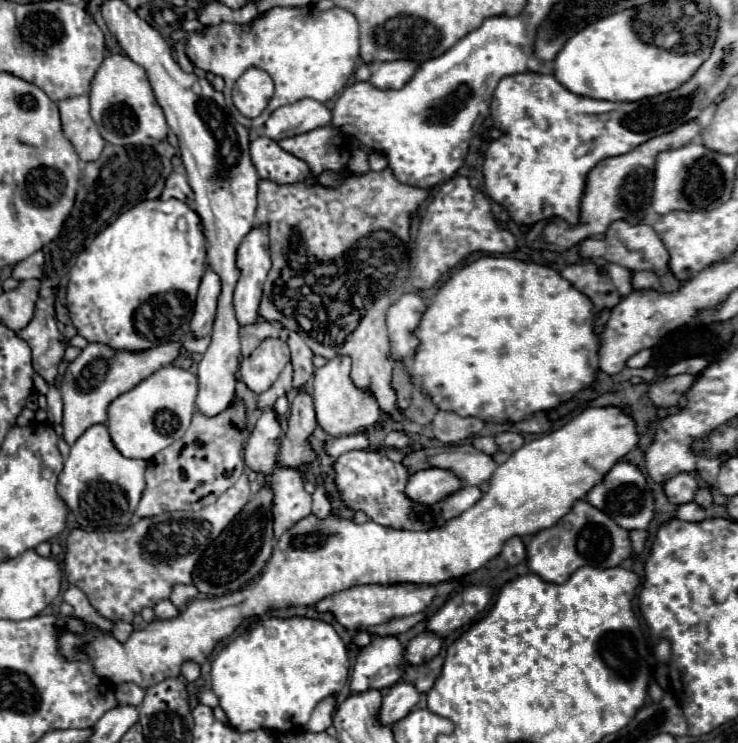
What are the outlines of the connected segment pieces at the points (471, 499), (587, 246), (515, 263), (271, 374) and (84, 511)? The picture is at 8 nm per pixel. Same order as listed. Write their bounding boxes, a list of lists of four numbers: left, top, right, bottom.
[[335,451,483,531],[581,221,683,291],[411,255,599,423],[241,339,289,391],[57,425,145,531]]

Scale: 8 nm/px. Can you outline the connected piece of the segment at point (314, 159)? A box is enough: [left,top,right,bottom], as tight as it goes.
[279,127,349,173]

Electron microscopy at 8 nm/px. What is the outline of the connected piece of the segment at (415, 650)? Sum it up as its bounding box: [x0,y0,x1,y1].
[405,631,443,667]

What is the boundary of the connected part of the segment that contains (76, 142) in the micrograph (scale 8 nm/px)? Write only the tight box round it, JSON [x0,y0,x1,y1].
[57,95,105,161]

